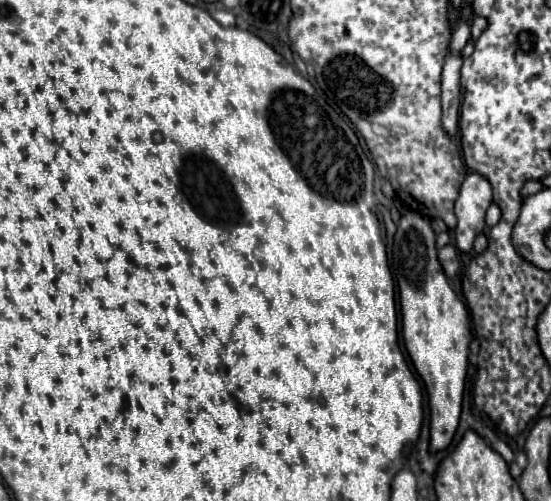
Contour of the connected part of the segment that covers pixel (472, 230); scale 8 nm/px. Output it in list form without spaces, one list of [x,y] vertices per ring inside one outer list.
[[[470,172],[462,182],[460,196],[454,204],[454,212],[458,218],[456,246],[462,252],[470,252],[474,238],[484,230],[484,216],[490,204],[492,204],[490,182],[482,174]]]

